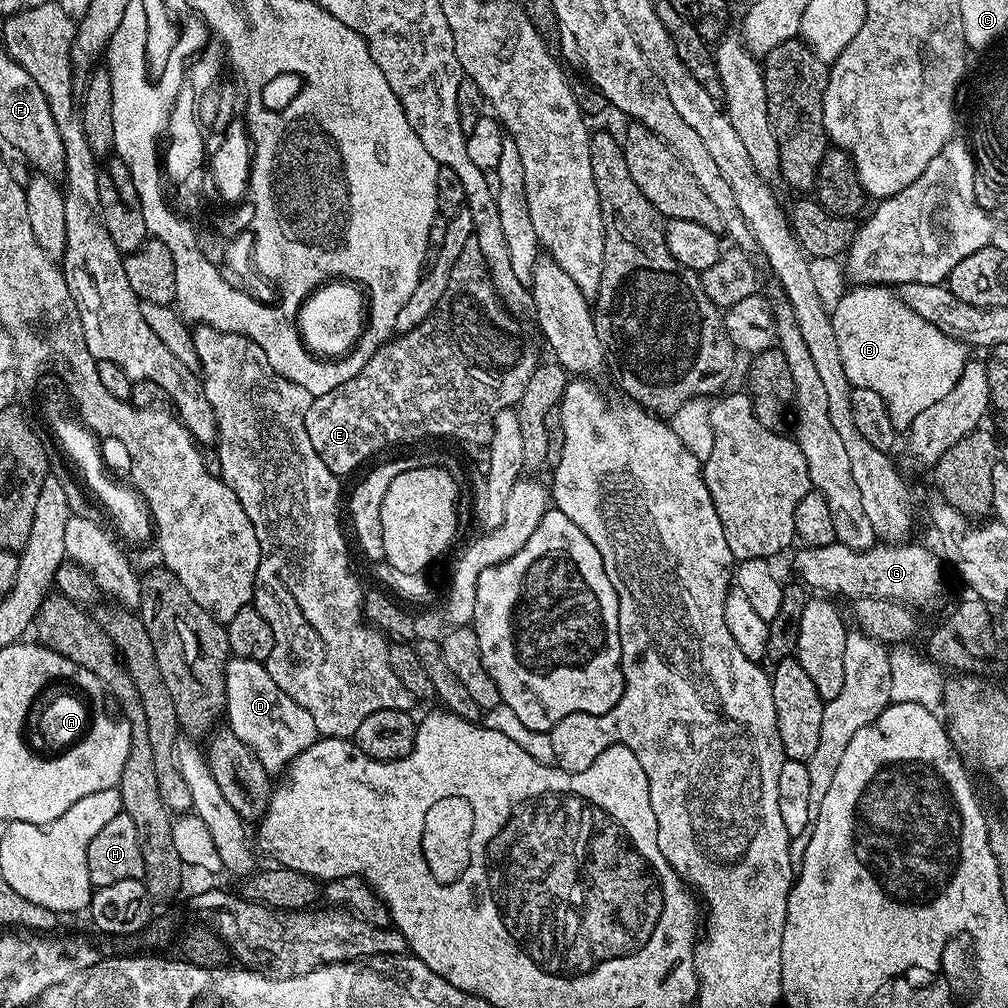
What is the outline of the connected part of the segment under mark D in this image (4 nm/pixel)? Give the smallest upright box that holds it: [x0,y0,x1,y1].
[224,659,318,774]

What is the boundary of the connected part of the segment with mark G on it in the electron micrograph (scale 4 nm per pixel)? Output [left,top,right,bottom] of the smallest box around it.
[796,542,942,606]

